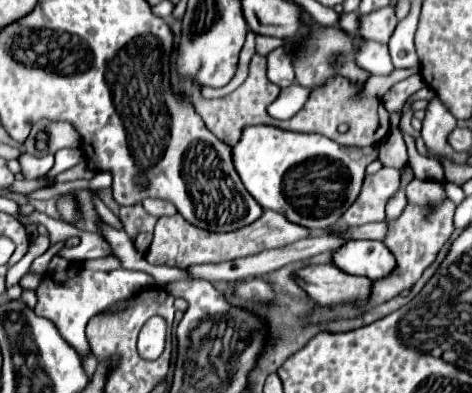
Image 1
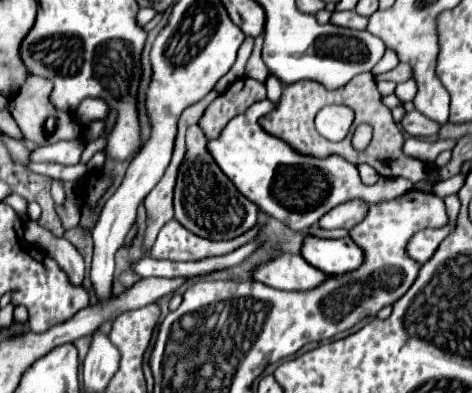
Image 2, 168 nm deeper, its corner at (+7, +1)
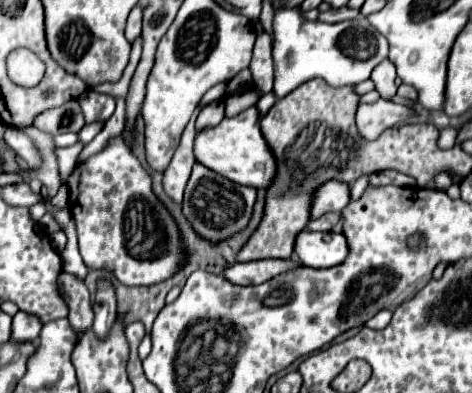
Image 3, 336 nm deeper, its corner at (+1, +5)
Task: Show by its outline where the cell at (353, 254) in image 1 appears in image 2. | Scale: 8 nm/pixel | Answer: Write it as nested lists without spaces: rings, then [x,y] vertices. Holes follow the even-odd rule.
[[[304,235],[300,255],[304,257],[304,261],[308,261],[326,275],[348,273],[360,267],[362,261],[362,249],[354,241],[350,241],[350,237],[320,239]]]

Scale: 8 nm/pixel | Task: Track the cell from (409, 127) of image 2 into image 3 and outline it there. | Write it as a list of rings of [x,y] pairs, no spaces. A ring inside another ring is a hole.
[[[378,99],[376,103],[358,107],[356,125],[358,125],[358,133],[360,133],[362,139],[374,141],[382,135],[384,129],[400,125],[400,123],[408,121],[414,115],[416,113],[406,105],[396,105],[392,101]]]

